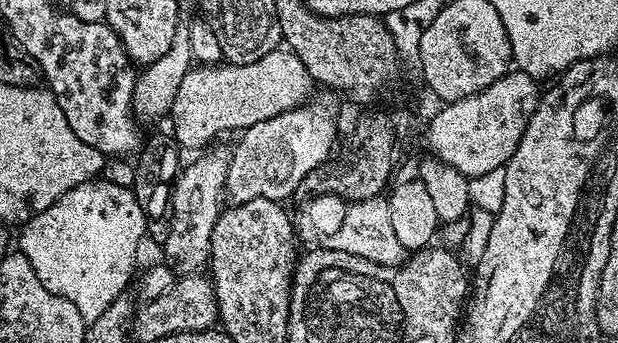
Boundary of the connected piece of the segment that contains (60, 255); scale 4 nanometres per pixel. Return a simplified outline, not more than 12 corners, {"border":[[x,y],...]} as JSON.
{"border":[[93,179],[21,226],[52,294],[95,321],[130,281],[147,217]]}

